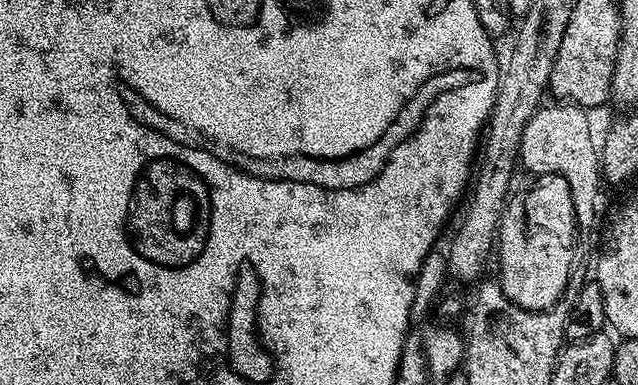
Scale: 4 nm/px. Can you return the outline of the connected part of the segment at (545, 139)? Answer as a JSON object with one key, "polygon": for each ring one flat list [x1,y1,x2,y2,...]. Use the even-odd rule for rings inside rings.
{"polygon":[[573,103,543,104,532,115,528,127,524,127,524,139,520,143,520,165,531,169,534,175,555,173,568,179,572,191,574,216,577,224,590,225,594,221,594,208,598,205,598,181,600,185,600,153,596,148,596,137,590,130,587,110]]}

